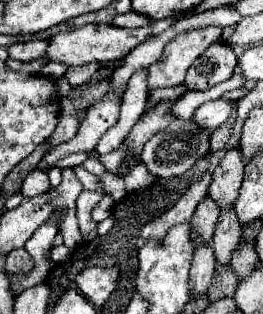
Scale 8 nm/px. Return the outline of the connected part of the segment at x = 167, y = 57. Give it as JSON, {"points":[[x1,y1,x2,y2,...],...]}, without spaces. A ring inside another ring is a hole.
{"points":[[212,25,182,33,176,39,172,39,164,47,162,57,148,67,148,91,162,87,176,87,184,83,184,75,192,65,192,61,220,35,222,29]]}

